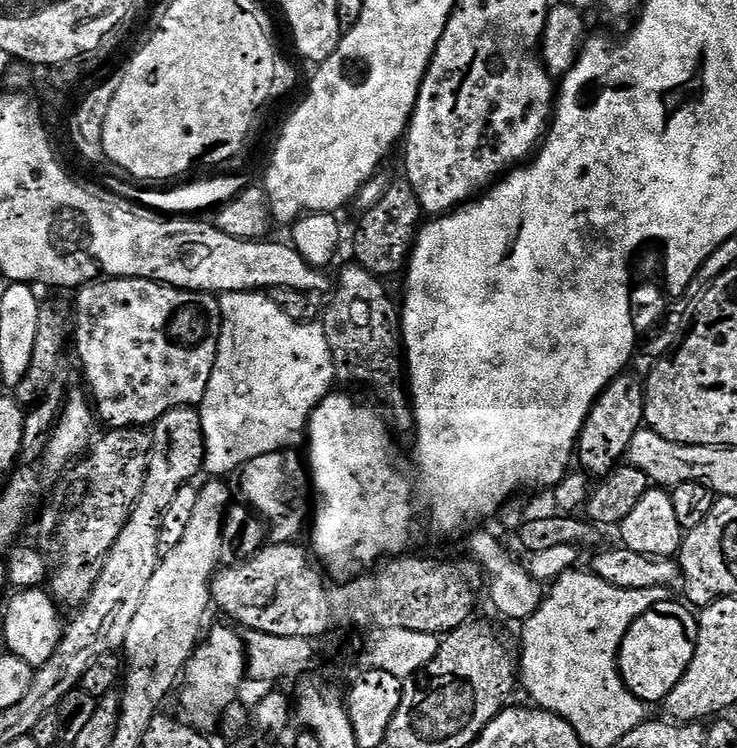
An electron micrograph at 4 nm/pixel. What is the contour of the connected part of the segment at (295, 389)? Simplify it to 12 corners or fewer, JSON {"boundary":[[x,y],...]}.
{"boundary":[[222,292],[203,471],[303,445],[338,380],[323,323]]}

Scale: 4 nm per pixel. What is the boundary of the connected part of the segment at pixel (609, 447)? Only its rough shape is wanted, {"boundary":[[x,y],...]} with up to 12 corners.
{"boundary":[[616,376],[586,418],[578,460],[603,478],[643,424],[644,384]]}

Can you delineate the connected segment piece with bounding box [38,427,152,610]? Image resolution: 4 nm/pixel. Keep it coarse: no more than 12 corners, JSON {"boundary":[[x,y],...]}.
{"boundary":[[114,428],[40,516],[52,599],[90,598],[148,469],[151,431]]}

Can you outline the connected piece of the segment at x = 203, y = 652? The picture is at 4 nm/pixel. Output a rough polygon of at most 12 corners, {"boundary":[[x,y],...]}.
{"boundary":[[207,629],[182,673],[193,728],[221,723],[246,680],[244,637]]}

